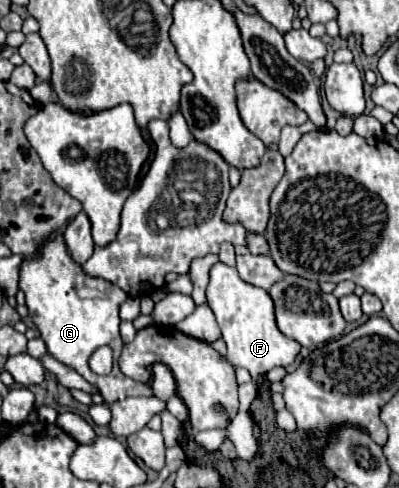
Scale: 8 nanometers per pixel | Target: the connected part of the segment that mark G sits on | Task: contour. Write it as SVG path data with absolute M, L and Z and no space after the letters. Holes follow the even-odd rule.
M53 231L41 243L37 255L23 259L19 269L19 289L25 293L29 315L39 329L47 351L57 361L73 367L87 383L97 387L105 403L115 403L127 395L153 395L153 389L147 383L123 377L117 367L117 357L123 347L119 337L119 305L127 299L127 293L111 281L89 277L83 267L71 259L63 233ZM101 345L109 345L113 349L113 371L109 375L97 375L87 365L89 355Z

